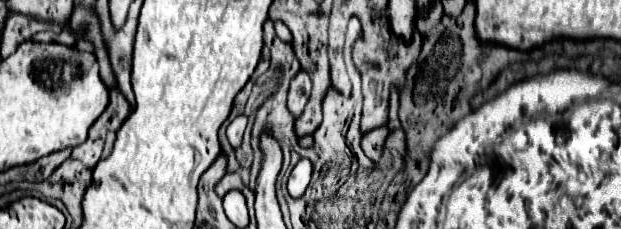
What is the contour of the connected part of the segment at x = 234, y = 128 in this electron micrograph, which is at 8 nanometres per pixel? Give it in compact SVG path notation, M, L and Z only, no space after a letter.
M240 114L240 116L236 116L236 118L230 122L226 134L228 134L228 140L230 140L230 144L232 144L234 148L240 146L242 134L244 134L244 130L246 130L246 124L248 124L248 116L246 116L246 114Z

